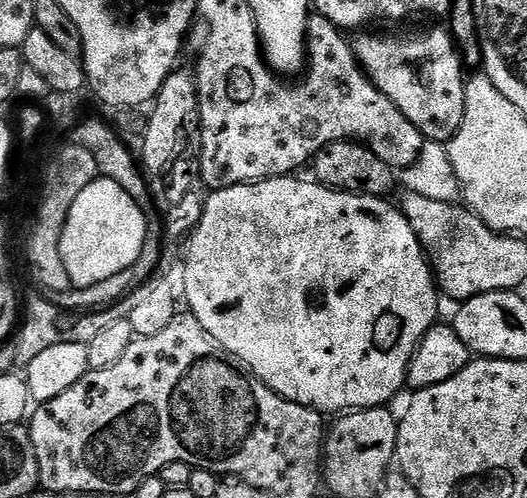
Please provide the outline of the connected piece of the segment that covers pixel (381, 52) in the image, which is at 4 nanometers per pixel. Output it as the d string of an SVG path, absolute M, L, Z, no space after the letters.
M449 29L442 30L422 30L419 34L370 34L374 32L362 32L357 35L358 39L353 39L352 45L354 54L358 58L362 69L372 80L372 84L422 134L423 139L431 142L449 143L454 137L454 133L460 128L460 120L464 120L464 67L458 58L458 53L454 47L454 40L450 37Z

